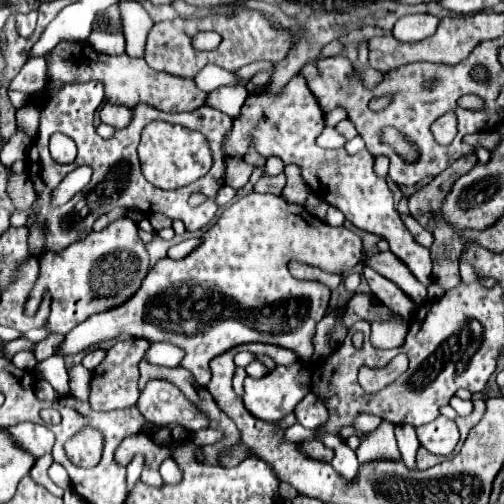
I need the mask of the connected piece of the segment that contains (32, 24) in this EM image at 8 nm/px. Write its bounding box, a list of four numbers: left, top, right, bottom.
[17,10,38,37]

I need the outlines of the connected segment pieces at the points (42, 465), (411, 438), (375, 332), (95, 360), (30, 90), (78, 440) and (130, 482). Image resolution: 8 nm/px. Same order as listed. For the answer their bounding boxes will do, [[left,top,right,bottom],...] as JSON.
[[30,453,64,497],[396,425,420,469],[372,321,408,349],[84,349,106,371],[10,57,46,97],[66,427,104,469],[126,455,142,495]]

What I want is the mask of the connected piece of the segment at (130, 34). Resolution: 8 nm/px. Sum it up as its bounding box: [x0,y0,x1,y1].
[120,1,152,57]

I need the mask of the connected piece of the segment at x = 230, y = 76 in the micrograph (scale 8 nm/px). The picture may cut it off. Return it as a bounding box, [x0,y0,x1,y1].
[194,64,245,93]

